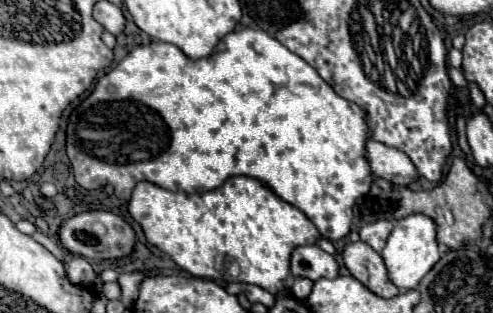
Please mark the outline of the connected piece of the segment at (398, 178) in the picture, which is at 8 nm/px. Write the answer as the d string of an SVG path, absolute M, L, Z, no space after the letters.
M369 139L367 143L367 153L369 153L369 163L371 171L377 177L383 177L395 185L409 185L413 179L419 179L421 175L417 173L417 167L413 161L399 149L387 147L379 141Z

